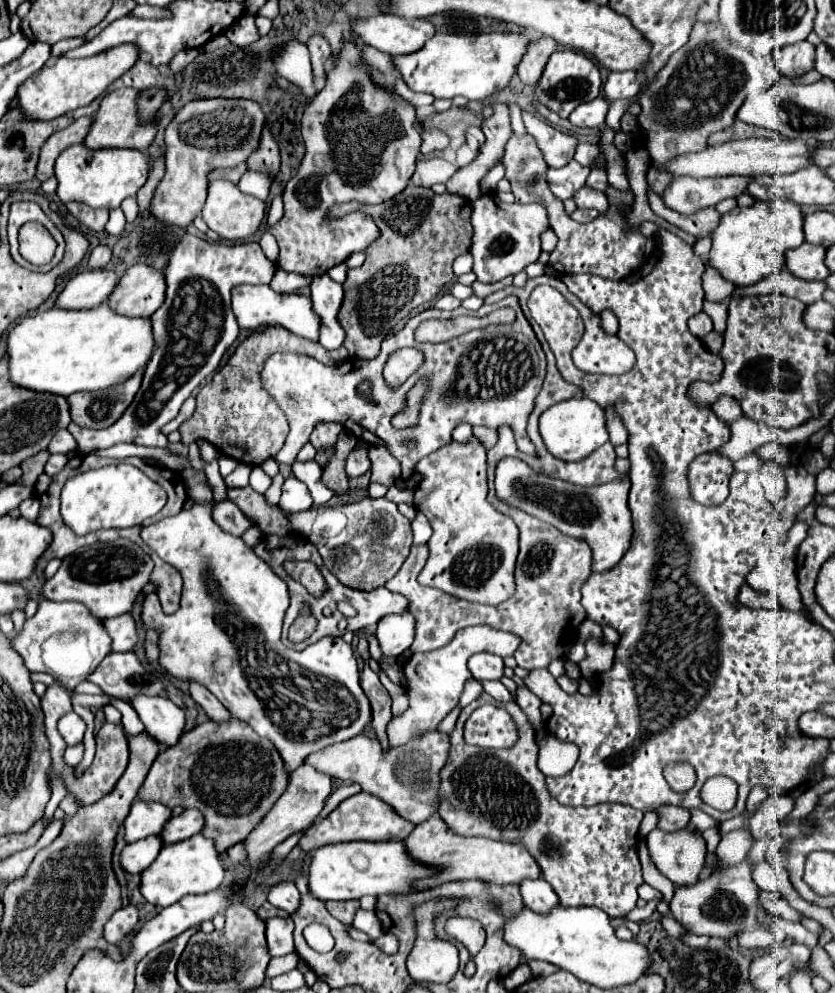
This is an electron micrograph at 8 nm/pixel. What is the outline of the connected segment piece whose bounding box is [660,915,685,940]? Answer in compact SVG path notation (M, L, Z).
M665 915L660 922L669 936L679 940L683 937L685 929L677 921L673 920L671 916Z

